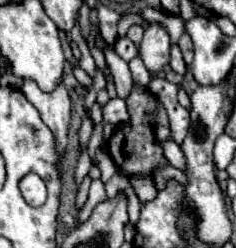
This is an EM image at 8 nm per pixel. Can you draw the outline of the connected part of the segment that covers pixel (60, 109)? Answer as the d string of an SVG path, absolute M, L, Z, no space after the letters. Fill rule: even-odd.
M25 81L21 87L21 93L27 97L31 105L39 111L43 123L53 131L55 141L57 141L57 157L65 157L65 147L67 147L67 129L69 129L69 119L71 119L71 101L63 85L55 89L55 93L39 93L39 87L35 81Z

